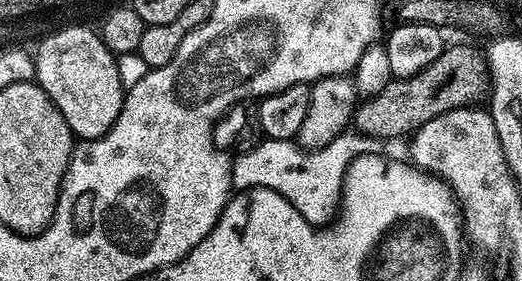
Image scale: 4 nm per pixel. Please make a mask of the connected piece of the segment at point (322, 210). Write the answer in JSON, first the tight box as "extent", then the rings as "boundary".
{"extent":[232,131,388,227],"boundary":[[[357,131],[344,132],[328,143],[327,147],[313,150],[304,150],[294,141],[262,139],[255,149],[233,158],[232,185],[238,191],[247,189],[276,191],[284,195],[304,215],[310,225],[324,227],[337,214],[348,166],[362,155],[385,156],[388,151],[386,149],[388,149],[387,142],[378,137],[364,136]]]}

